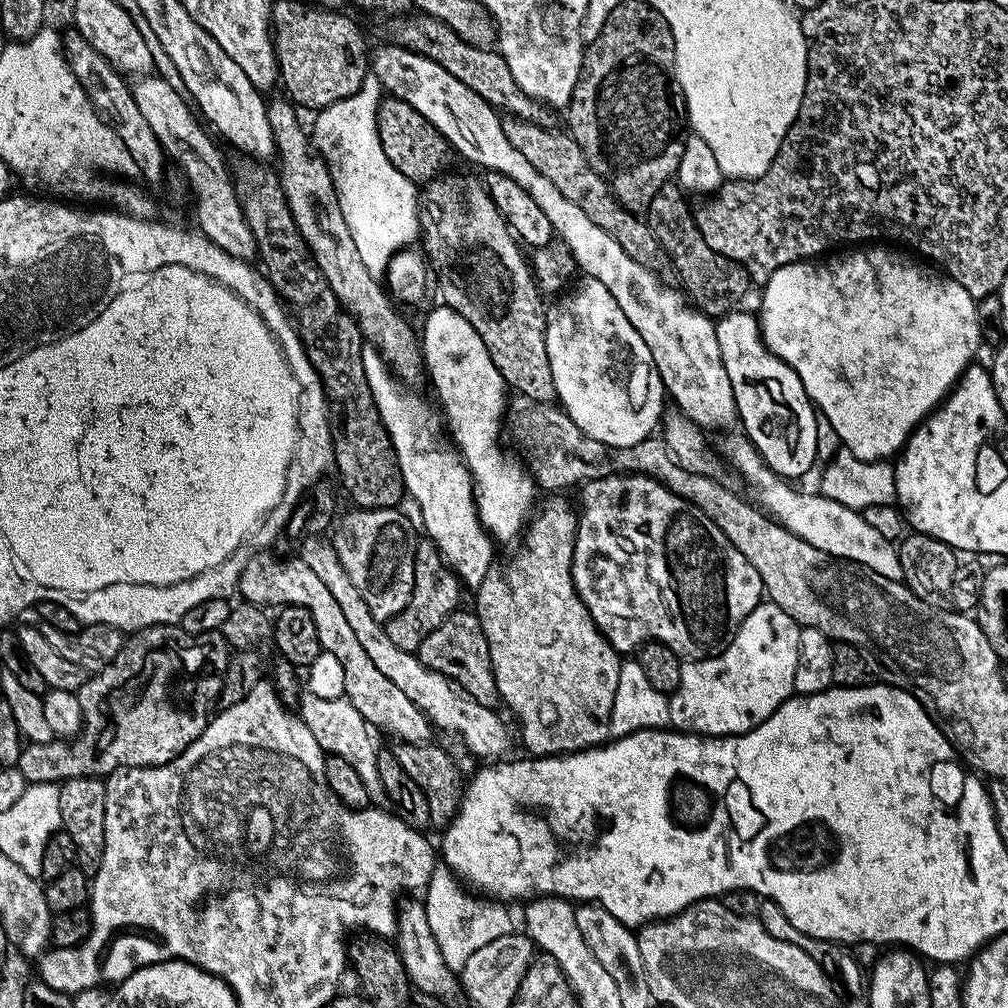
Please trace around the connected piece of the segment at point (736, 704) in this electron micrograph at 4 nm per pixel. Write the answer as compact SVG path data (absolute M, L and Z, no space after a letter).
M761 602L757 608L750 610L742 622L742 626L736 631L736 637L726 646L724 652L719 652L716 656L710 656L707 660L689 660L681 663L682 678L676 692L671 693L669 699L669 725L673 729L681 732L694 732L698 736L741 736L743 732L748 732L755 728L760 721L770 718L788 700L788 697L794 692L794 670L798 670L798 638L800 637L801 627L782 606L771 602Z

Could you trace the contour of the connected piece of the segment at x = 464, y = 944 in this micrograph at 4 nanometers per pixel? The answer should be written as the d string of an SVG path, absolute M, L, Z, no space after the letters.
M438 866L432 872L430 882L422 896L426 918L430 922L430 930L434 930L438 950L446 966L453 970L461 969L476 950L496 938L511 933L514 928L507 910L504 909L507 907L503 903L481 898L471 891L463 892L460 887L462 887L461 881L451 868Z

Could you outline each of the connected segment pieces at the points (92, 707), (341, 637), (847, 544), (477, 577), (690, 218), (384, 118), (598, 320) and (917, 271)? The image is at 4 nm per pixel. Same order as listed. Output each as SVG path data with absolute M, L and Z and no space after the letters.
M159 624L131 633L118 652L118 658L102 671L89 675L80 688L78 695L84 719L78 738L71 742L53 738L45 744L29 743L22 750L15 768L29 784L60 784L79 776L104 778L119 768L153 768L170 762L196 741L197 733L156 732L156 728L164 728L175 720L188 724L203 710L204 704L215 705L222 690L229 655L226 638L219 631L190 634L174 624Z
M265 550L252 556L250 562L246 564L246 570L242 570L242 578L238 589L239 595L250 604L261 606L297 604L303 608L308 608L310 618L314 618L314 626L318 626L321 649L334 654L334 658L338 658L338 662L342 662L346 674L344 696L352 703L354 710L358 710L358 714L362 714L364 721L373 729L379 730L381 728L382 731L397 736L395 738L397 741L405 744L429 743L433 739L432 732L434 733L432 721L425 716L422 710L418 710L418 706L414 706L414 702L410 702L410 698L406 698L406 694L402 694L402 690L398 690L398 686L394 686L394 682L390 682L390 678L386 678L386 674L382 674L382 670L378 670L378 666L374 666L374 662L370 662L369 655L366 654L366 650L362 650L362 645L358 642L354 630L350 630L350 622L346 622L346 617L342 614L342 606L338 606L338 602L334 600L334 594L330 594L326 582L322 582L317 574L314 574L314 570L310 570L306 563L299 558L279 560L278 557L271 556L271 554L271 551Z
M740 438L737 444L729 446L728 460L756 487L755 499L759 507L783 528L841 562L860 564L874 570L874 574L882 574L882 578L904 579L897 545L882 538L857 509L842 506L823 494L811 496L808 492L799 492L796 486L769 470L756 447L747 438Z
M366 344L362 352L363 370L370 385L371 396L378 407L379 417L382 418L384 429L387 430L395 452L396 464L399 466L400 476L407 495L414 498L420 508L425 532L433 544L441 552L441 556L456 572L461 583L470 590L480 588L486 574L493 567L494 542L490 534L485 531L483 521L479 515L479 508L475 500L475 488L472 484L472 475L464 464L459 451L444 437L439 415L430 408L429 404L418 394L410 392L403 383L400 383L391 373L391 369L383 360L379 349Z
M666 182L659 188L658 194L651 199L646 209L646 223L656 240L663 246L680 278L687 297L697 309L713 318L719 318L733 311L752 286L752 279L747 270L722 253L714 251L706 243L699 230L695 213L689 208L685 193L677 183Z
M384 98L380 103L380 109L377 110L377 128L381 136L382 150L393 163L394 169L412 180L415 185L423 186L445 171L444 163L448 160L448 152L450 153L448 141L405 100Z
M584 276L581 281L576 289L573 287L565 291L559 297L561 300L553 308L551 305L546 312L546 354L550 358L550 374L552 385L556 387L558 404L572 419L574 426L578 426L578 430L582 430L590 438L611 448L634 446L649 439L655 433L652 432L655 428L657 431L665 415L664 383L654 366L654 358L650 358L646 342L642 342L638 330L630 326L626 314L622 314L622 309L618 307L618 302L614 302L610 290L606 290L602 282L589 276Z
M856 246L851 250L841 252L844 252L841 256L829 255L819 262L815 259L796 260L792 264L774 270L774 274L770 274L770 278L763 281L764 297L760 300L760 312L758 311L760 335L764 337L764 345L775 356L782 358L782 362L786 362L794 369L798 378L802 378L802 386L806 394L812 399L819 415L823 419L824 416L828 419L833 434L844 443L841 445L860 460L884 462L895 457L903 449L905 442L908 441L908 435L951 392L964 369L977 359L976 347L981 347L982 337L978 326L976 300L968 293L966 286L962 286L947 274L941 274L935 267L913 258L907 251L897 250L892 246Z

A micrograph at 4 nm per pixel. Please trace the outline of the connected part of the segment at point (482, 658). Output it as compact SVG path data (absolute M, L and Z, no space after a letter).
M464 611L451 612L446 622L442 622L438 630L434 630L425 638L418 655L426 667L442 674L448 680L453 680L456 687L463 688L464 691L470 693L475 700L482 702L482 706L496 708L501 703L501 698L500 691L496 688L486 634L482 630L475 611Z

